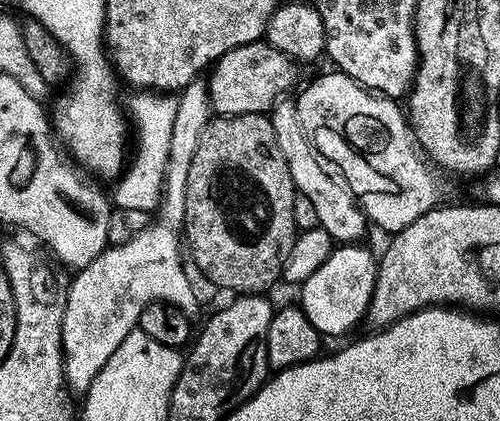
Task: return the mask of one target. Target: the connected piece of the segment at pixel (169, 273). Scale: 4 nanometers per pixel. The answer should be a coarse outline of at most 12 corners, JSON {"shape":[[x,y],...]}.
{"shape":[[205,78],[178,98],[159,223],[79,268],[64,377],[87,392],[146,304],[200,311],[180,260],[186,179],[214,112]]}

